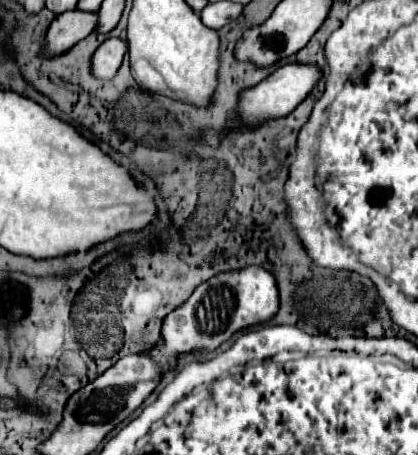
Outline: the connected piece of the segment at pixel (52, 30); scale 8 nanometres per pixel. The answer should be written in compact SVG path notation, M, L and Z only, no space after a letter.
M73 9L57 15L47 33L47 41L49 47L53 47L53 55L69 51L75 43L93 33L95 27L97 27L97 11L89 13Z

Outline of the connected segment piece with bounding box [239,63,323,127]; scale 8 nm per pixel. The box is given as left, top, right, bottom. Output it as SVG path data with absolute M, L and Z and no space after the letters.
M289 63L283 69L277 69L275 73L271 73L269 79L263 79L257 87L253 89L245 89L241 93L239 99L239 119L245 121L247 125L257 127L259 123L267 121L267 119L279 119L289 115L317 85L317 81L321 79L321 69L319 65L301 65L301 63Z

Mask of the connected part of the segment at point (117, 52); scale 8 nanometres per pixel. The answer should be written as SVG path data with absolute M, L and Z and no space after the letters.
M109 37L93 55L93 75L99 79L111 79L121 67L125 53L127 43L119 37Z

